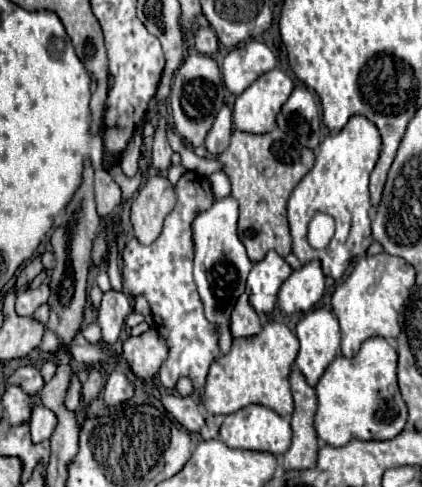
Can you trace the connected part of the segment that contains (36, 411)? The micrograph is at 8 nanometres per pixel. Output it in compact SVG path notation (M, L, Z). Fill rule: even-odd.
M42 404L32 408L32 416L30 416L30 432L32 432L32 440L34 442L42 442L46 438L50 438L56 426L56 416L54 412L44 408Z

